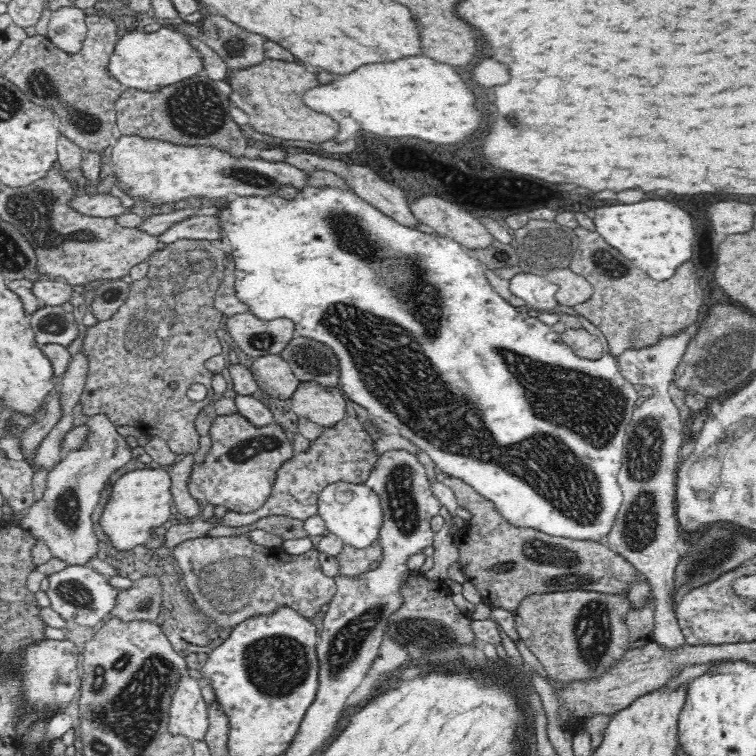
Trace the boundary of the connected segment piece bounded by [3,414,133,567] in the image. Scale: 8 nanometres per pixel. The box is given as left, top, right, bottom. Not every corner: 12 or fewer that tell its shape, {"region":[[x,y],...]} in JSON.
{"region":[[104,414],[47,473],[41,500],[3,519],[73,567],[97,558],[100,492],[132,458]]}

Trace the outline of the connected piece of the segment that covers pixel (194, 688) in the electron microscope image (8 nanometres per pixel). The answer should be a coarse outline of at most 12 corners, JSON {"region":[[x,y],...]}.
{"region":[[183,676],[169,731],[202,742],[209,708],[202,682]]}

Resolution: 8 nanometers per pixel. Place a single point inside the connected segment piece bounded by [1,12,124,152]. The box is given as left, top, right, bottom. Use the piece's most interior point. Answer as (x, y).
(78, 88)

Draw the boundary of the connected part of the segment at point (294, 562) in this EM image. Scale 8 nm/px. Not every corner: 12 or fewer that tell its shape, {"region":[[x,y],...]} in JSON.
{"region":[[249,532],[173,548],[214,631],[290,607],[313,619],[337,589],[316,548]]}

